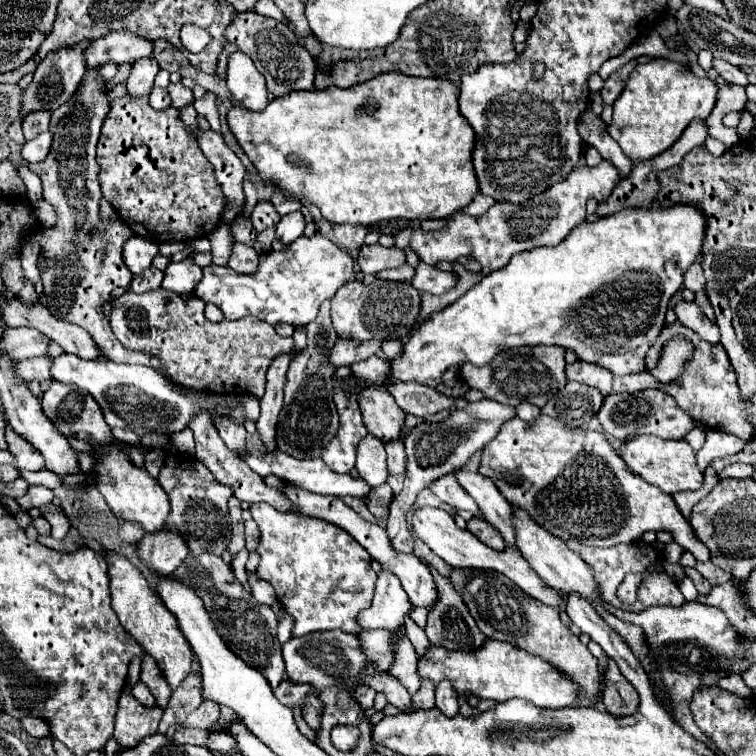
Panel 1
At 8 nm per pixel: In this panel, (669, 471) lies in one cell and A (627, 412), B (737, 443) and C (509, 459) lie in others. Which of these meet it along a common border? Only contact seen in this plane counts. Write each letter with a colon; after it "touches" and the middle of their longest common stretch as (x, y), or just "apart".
A: touches (654, 435)
B: touches (696, 463)
C: touches (642, 477)

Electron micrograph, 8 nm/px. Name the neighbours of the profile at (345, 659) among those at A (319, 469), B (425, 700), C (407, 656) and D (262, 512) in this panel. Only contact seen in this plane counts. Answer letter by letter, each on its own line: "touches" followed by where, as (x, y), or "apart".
A: apart
B: touches (412, 702)
C: touches (399, 681)
D: touches (326, 630)

